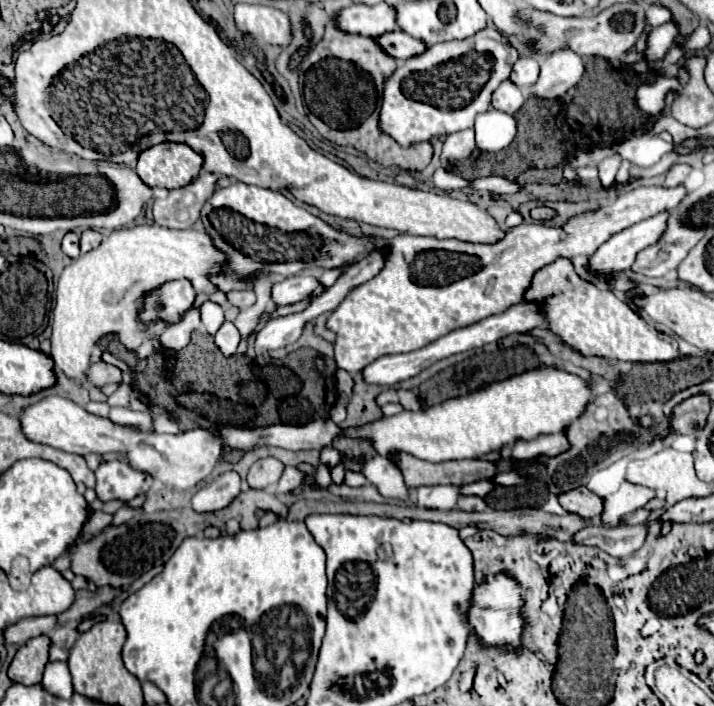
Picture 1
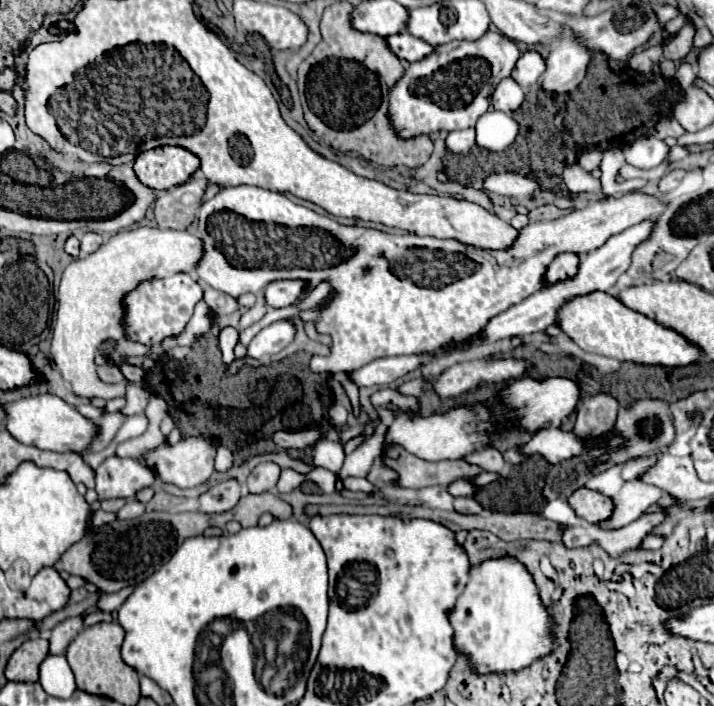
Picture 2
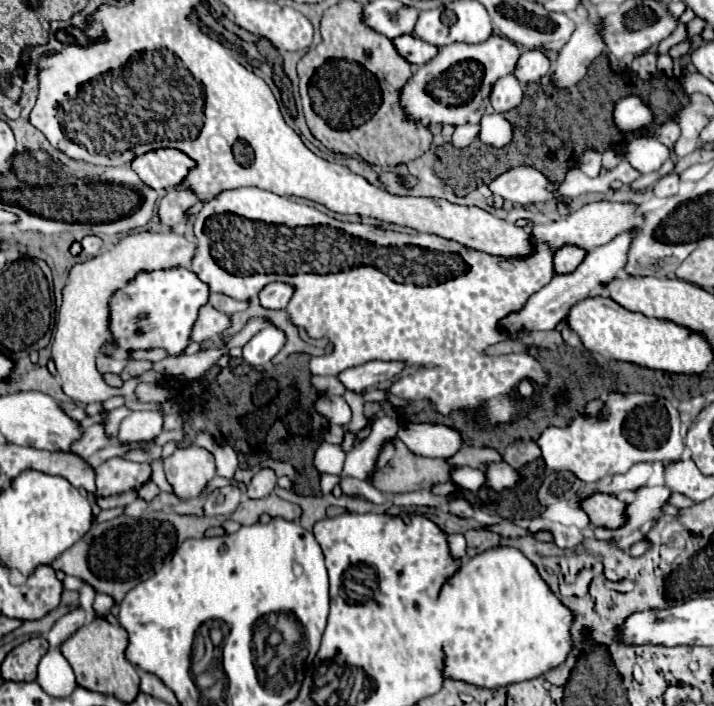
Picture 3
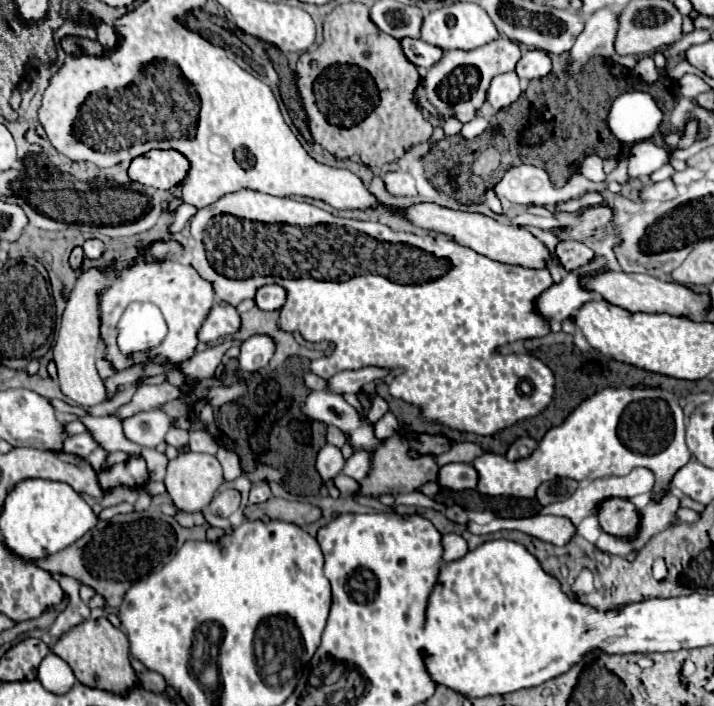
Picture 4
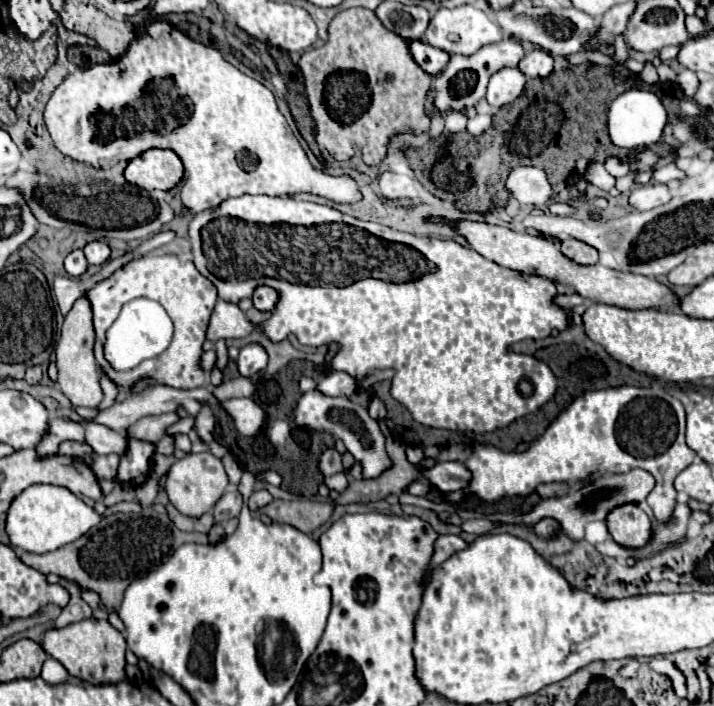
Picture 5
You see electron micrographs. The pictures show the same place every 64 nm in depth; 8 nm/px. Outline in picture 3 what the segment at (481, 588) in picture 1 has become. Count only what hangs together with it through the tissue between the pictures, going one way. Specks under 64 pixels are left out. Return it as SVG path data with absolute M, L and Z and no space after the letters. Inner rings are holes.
M494 546L468 558L460 570L444 582L440 590L442 624L446 626L444 678L468 682L476 688L500 688L524 680L534 680L562 666L574 650L570 628L574 612L540 578L536 566L514 546Z

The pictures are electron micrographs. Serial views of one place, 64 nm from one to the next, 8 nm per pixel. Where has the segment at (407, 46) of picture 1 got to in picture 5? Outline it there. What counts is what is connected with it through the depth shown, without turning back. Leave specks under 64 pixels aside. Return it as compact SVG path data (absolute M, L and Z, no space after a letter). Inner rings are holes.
M420 40L410 42L410 52L412 52L414 60L432 76L442 74L444 66L448 66L450 56L444 50L438 50L426 42L420 42Z

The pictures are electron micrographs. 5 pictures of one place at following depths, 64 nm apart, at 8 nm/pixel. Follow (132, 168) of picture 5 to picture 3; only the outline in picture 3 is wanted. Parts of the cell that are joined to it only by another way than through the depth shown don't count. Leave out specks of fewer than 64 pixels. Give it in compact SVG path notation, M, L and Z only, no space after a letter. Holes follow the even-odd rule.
M174 148L152 150L148 154L134 158L132 162L132 170L140 176L144 184L152 186L154 190L166 190L178 186L186 178L192 166L194 160Z

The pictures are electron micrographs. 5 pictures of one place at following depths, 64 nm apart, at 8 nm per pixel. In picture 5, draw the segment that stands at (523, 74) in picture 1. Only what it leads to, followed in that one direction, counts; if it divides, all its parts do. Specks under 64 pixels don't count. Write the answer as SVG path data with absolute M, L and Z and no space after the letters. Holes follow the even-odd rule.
M534 48L520 60L518 68L526 74L526 78L546 78L554 70L554 60L546 50Z

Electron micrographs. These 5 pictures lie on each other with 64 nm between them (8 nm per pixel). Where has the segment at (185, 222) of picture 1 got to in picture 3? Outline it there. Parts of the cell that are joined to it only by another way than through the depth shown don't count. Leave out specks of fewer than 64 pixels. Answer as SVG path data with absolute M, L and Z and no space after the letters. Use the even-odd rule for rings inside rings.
M182 184L180 188L172 188L170 192L166 192L166 196L160 202L160 222L164 228L172 228L178 226L186 220L186 210L196 202L194 194L186 188L186 184Z

